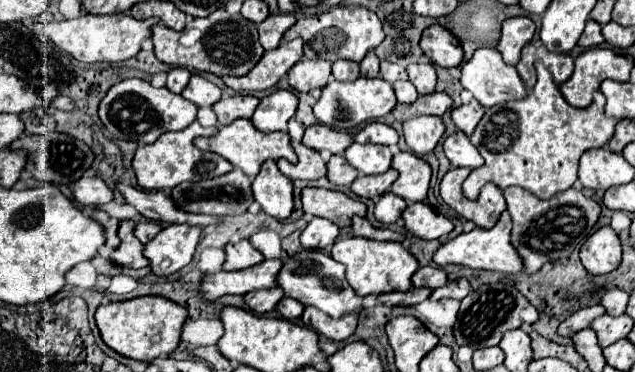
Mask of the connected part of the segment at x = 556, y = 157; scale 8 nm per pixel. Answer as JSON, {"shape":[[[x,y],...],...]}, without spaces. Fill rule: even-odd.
{"shape":[[[541,61],[535,63],[535,69],[537,83],[533,91],[521,101],[507,101],[487,109],[471,135],[471,143],[479,149],[485,165],[471,171],[465,179],[463,193],[467,199],[473,201],[485,183],[495,183],[501,189],[519,185],[539,199],[549,199],[575,183],[577,163],[585,151],[603,147],[613,137],[617,121],[605,115],[605,97],[601,91],[595,91],[589,107],[575,109],[563,99]]]}

